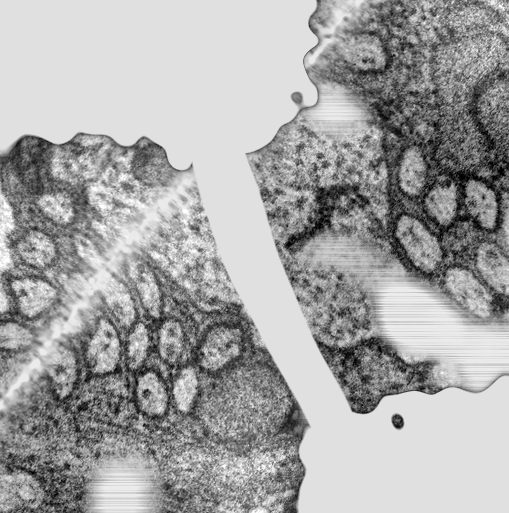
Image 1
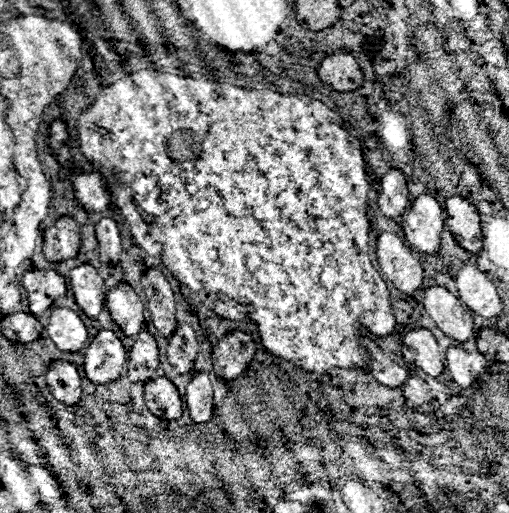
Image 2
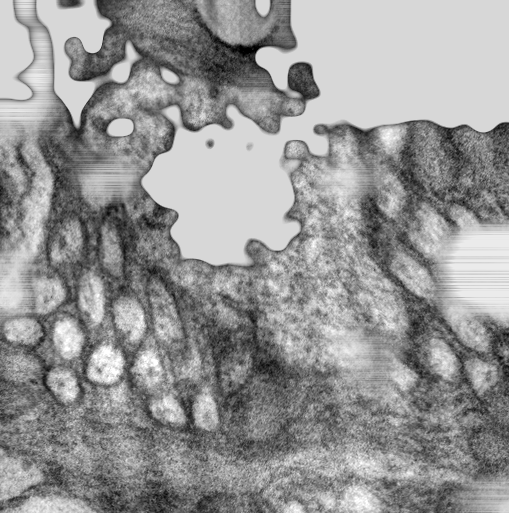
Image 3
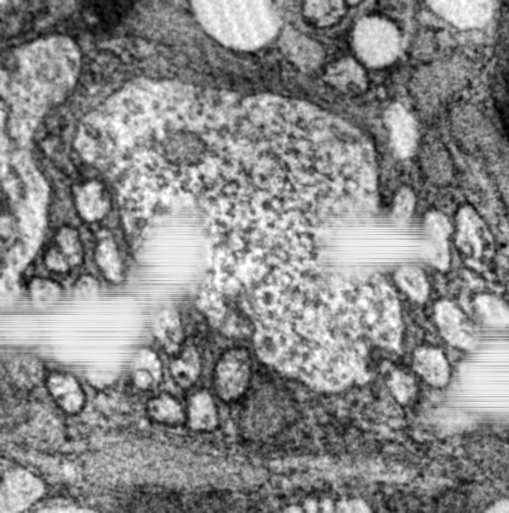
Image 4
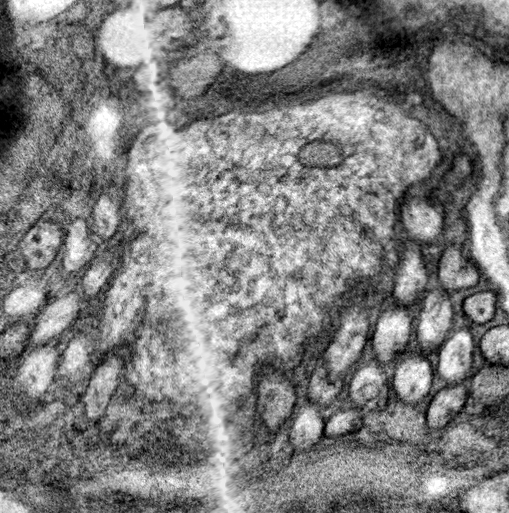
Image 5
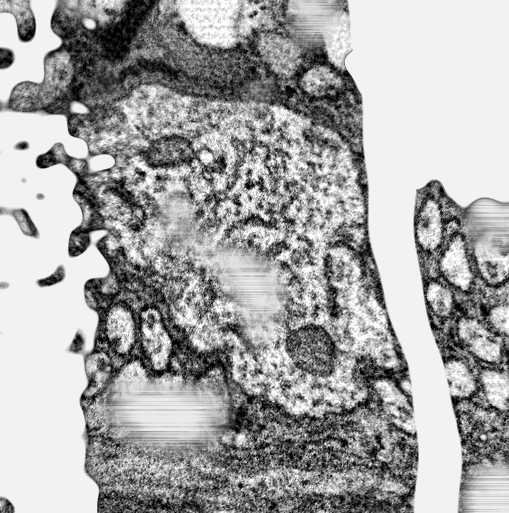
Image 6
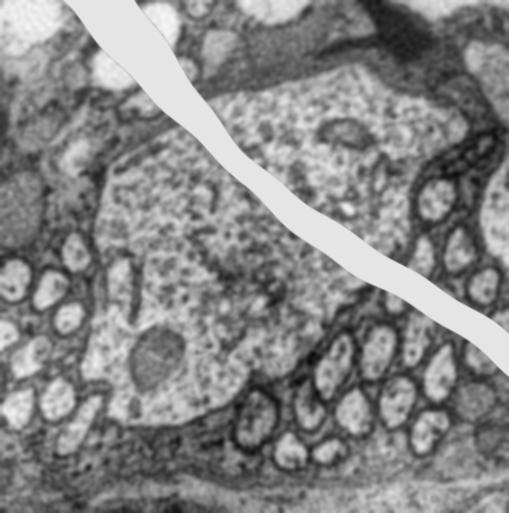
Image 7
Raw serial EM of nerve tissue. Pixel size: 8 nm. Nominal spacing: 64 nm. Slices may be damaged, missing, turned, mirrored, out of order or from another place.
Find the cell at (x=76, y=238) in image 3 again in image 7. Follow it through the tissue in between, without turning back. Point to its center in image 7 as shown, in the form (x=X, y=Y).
(x=460, y=250)

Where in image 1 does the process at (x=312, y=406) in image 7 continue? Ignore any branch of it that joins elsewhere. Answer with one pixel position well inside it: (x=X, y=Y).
(x=170, y=334)

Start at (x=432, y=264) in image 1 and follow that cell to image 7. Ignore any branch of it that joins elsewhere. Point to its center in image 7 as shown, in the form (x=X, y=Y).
(x=69, y=316)

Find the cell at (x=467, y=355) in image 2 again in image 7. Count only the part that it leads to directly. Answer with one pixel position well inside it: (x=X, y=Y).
(x=16, y=411)

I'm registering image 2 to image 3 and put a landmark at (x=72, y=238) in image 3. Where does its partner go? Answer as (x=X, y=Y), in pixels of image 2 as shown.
(x=68, y=241)

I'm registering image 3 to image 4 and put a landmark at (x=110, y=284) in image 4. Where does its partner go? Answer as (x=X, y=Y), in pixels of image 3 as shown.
(x=113, y=288)

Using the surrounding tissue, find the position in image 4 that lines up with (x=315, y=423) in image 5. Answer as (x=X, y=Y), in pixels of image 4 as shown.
(x=194, y=413)

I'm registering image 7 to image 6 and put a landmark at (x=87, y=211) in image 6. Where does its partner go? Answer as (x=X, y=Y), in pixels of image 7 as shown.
(x=421, y=194)

